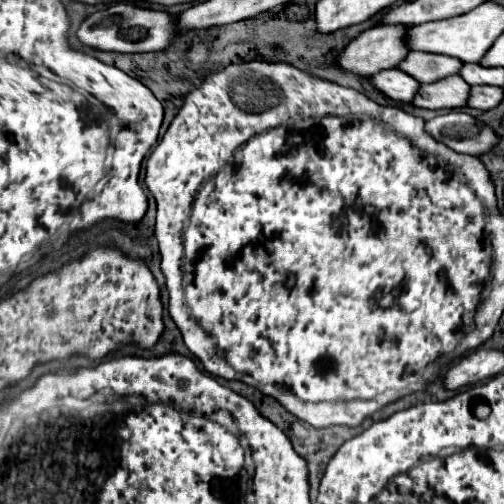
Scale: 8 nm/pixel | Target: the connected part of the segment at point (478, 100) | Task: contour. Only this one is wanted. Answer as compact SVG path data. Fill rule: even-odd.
M473 86L467 106L479 108L479 110L491 110L503 100L503 88L501 86Z

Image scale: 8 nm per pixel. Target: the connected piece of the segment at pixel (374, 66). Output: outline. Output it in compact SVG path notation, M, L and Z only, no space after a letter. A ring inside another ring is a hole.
M383 24L375 26L363 34L359 34L351 44L341 52L341 68L361 74L377 74L385 68L395 68L401 60L405 60L407 32L411 26L405 24Z

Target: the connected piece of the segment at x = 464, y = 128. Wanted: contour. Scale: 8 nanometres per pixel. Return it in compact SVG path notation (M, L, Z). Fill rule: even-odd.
M455 110L429 120L427 132L433 134L435 140L441 140L449 148L453 148L455 152L473 156L489 152L499 142L499 136L491 126L479 122L475 116Z

